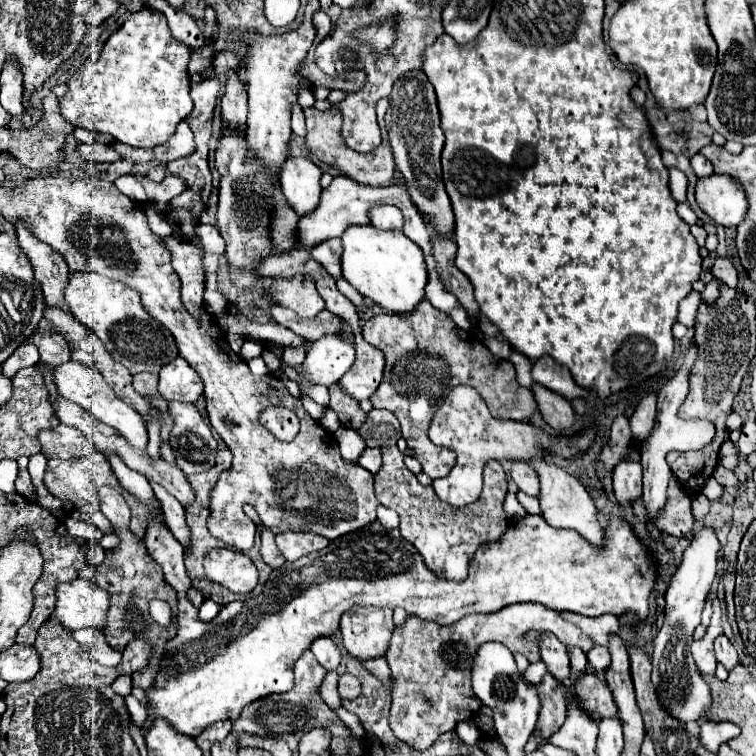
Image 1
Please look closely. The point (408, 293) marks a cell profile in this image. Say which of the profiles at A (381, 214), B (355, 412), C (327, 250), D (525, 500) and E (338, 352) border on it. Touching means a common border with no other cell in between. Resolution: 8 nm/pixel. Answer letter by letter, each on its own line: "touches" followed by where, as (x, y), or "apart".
A: touches (384, 229)
B: apart
C: touches (341, 257)
D: apart
E: apart

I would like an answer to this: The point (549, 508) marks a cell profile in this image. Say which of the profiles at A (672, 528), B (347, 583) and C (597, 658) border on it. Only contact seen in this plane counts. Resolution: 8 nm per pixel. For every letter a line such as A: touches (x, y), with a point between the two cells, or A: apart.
A: apart
B: touches (577, 532)
C: apart

